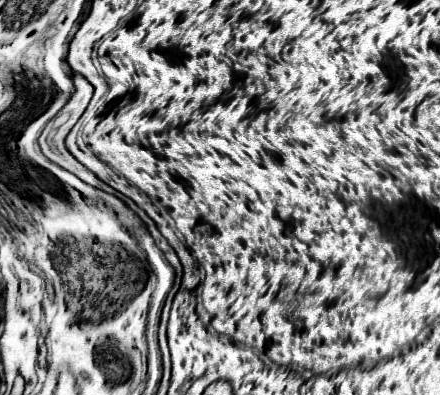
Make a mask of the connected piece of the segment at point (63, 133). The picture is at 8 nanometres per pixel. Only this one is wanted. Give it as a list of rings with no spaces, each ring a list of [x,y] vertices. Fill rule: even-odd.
[[[72,70],[72,84],[74,84],[74,92],[68,98],[68,102],[64,104],[64,108],[46,124],[46,128],[42,130],[38,144],[42,154],[52,160],[54,164],[58,164],[60,168],[76,174],[82,182],[94,186],[94,188],[102,188],[106,192],[110,192],[110,188],[106,184],[100,184],[98,178],[94,178],[92,172],[88,172],[66,148],[64,148],[64,138],[68,136],[70,128],[78,122],[78,118],[82,116],[82,112],[86,110],[90,98],[92,98],[92,84],[78,72]]]

